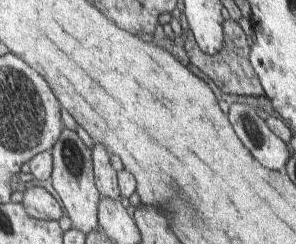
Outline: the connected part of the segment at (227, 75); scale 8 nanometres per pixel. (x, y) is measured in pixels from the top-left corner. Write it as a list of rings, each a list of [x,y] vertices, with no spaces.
[[[225,16],[223,23],[224,41],[222,49],[216,55],[205,56],[202,55],[197,48],[195,42],[191,41],[188,44],[188,52],[192,55],[190,64],[193,64],[211,80],[215,82],[217,88],[225,94],[235,94],[235,96],[265,96],[263,87],[258,79],[255,69],[249,62],[250,46],[247,43],[247,37],[239,24],[235,24],[233,19],[229,20]]]

